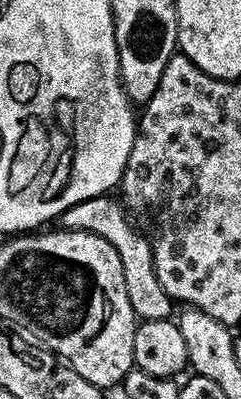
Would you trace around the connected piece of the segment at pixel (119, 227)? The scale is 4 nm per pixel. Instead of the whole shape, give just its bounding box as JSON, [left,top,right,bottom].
[60,195,172,321]

